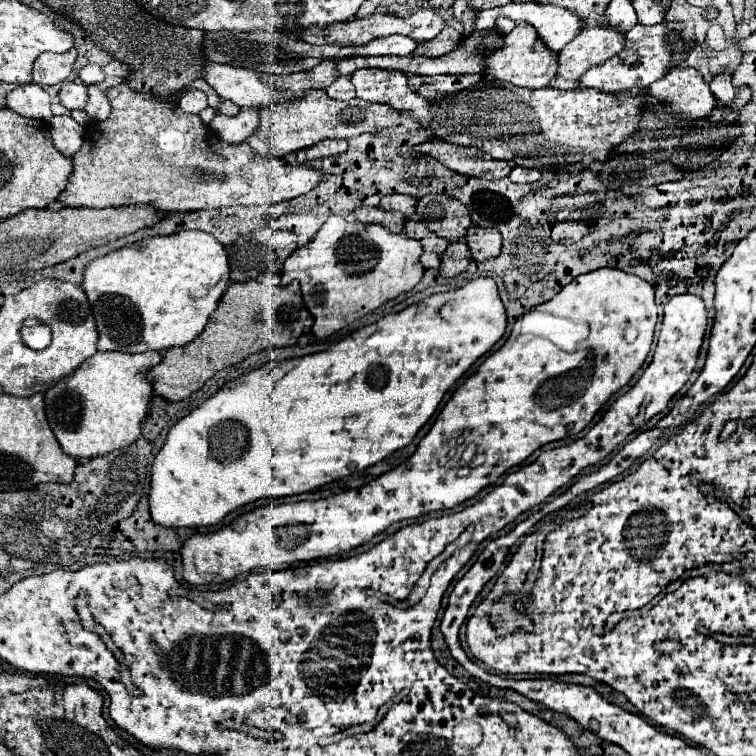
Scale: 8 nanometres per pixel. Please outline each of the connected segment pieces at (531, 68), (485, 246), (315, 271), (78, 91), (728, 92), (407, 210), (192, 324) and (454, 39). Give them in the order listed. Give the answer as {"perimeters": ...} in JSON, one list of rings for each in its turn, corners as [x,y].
{"perimeters":[[[[516,21],[516,27],[508,35],[500,35],[500,41],[502,45],[496,45],[484,57],[486,73],[490,77],[512,83],[516,87],[526,87],[526,89],[550,87],[550,81],[556,77],[556,71],[558,71],[558,55],[554,55],[546,47],[546,43],[538,37],[536,29],[530,23]]],[[[478,225],[470,227],[466,233],[466,243],[472,249],[474,261],[488,261],[500,255],[502,235],[498,229],[482,229]]],[[[332,215],[320,231],[312,237],[312,241],[300,249],[296,249],[284,263],[284,285],[298,279],[302,287],[302,297],[308,311],[314,315],[314,335],[318,339],[330,337],[352,321],[372,313],[386,301],[398,297],[400,293],[410,291],[424,275],[424,267],[420,263],[422,245],[416,239],[410,239],[406,233],[390,233],[386,227],[376,223],[360,223],[346,221],[344,217]]],[[[64,83],[60,89],[60,101],[66,109],[84,109],[86,105],[84,83]]],[[[722,71],[722,73],[714,75],[714,79],[710,81],[710,91],[714,93],[716,101],[734,99],[736,91],[734,91],[734,85],[732,85],[732,75],[728,71]]],[[[388,195],[380,201],[382,209],[390,209],[390,211],[400,211],[406,217],[412,217],[416,211],[416,203],[418,199],[408,197],[408,195]]],[[[180,231],[168,237],[148,237],[132,247],[108,253],[92,261],[84,271],[82,289],[94,309],[98,325],[100,351],[144,353],[144,351],[168,351],[170,347],[186,345],[194,341],[206,327],[208,317],[216,311],[218,301],[230,285],[230,267],[224,245],[210,233]]],[[[444,27],[438,37],[426,43],[418,43],[418,47],[412,51],[412,55],[422,55],[422,57],[442,57],[450,53],[458,43],[462,35],[454,27]]]]}

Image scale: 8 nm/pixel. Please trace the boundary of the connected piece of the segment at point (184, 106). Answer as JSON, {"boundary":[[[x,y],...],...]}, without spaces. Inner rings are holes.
{"boundary":[[[190,91],[186,93],[180,101],[178,101],[180,109],[186,111],[186,113],[200,113],[202,109],[208,107],[208,101],[206,101],[206,93],[202,91]]]}

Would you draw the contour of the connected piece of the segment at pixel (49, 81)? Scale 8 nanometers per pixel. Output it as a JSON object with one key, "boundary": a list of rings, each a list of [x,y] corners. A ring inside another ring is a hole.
{"boundary":[[[70,49],[66,53],[42,53],[36,61],[34,61],[34,83],[38,85],[54,85],[54,83],[62,83],[70,73],[72,73],[72,65],[76,59],[76,49]]]}

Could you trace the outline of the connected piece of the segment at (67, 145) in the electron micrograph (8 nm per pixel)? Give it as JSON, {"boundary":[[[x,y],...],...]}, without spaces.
{"boundary":[[[69,115],[53,116],[49,121],[52,125],[52,139],[62,155],[72,157],[84,143],[84,129]]]}

